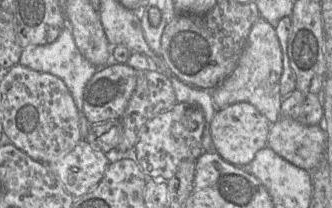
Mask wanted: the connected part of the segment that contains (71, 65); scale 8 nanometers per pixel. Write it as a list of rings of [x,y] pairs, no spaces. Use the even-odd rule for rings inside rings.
[[[66,25],[58,38],[52,43],[23,49],[19,58],[19,64],[38,72],[55,75],[65,83],[78,109],[80,117],[80,133],[81,137],[85,139],[92,124],[88,121],[83,111],[84,90],[88,81],[99,68],[91,64],[80,53],[75,44],[70,27]]]

